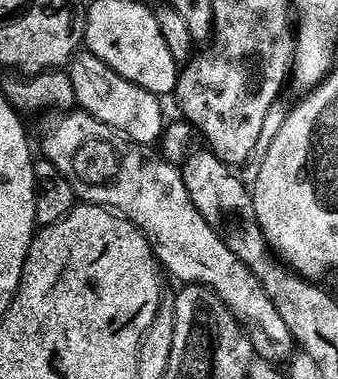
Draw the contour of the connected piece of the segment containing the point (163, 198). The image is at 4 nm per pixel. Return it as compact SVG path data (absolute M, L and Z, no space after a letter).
M68 112L61 118L64 119L45 140L43 153L48 161L57 167L63 178L72 185L77 199L89 206L106 206L144 231L146 237L156 245L156 257L159 258L161 267L169 275L172 273L180 284L207 286L209 290L213 290L226 304L229 312L239 320L241 328L252 342L257 359L265 358L268 362L291 363L298 350L295 336L282 320L281 313L271 302L258 276L227 247L220 233L194 206L194 201L191 200L186 184L183 182L181 167L169 163L160 152L151 154L153 151L149 147L139 146L138 143L130 141L114 128L102 124L102 120L94 116L83 112Z

